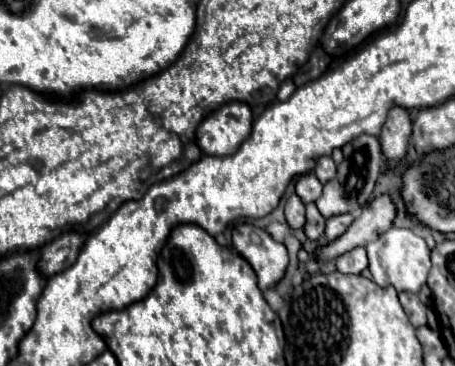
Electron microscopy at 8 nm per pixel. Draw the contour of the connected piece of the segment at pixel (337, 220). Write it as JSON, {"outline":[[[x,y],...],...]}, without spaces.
{"outline":[[[337,215],[337,217],[329,217],[327,219],[327,227],[325,227],[325,237],[329,241],[337,239],[339,235],[343,235],[347,231],[347,227],[351,225],[353,217],[351,215]]]}

